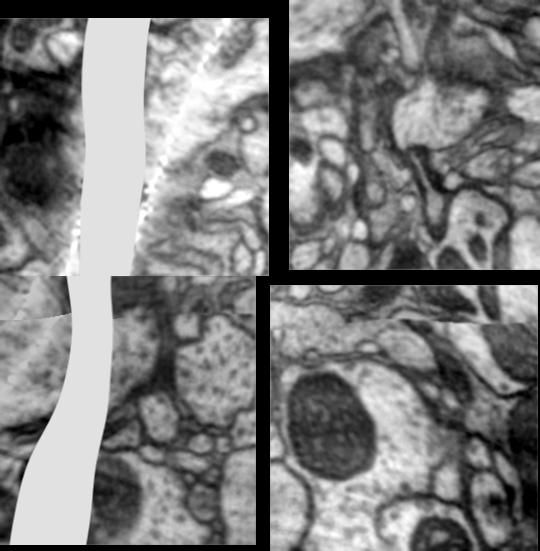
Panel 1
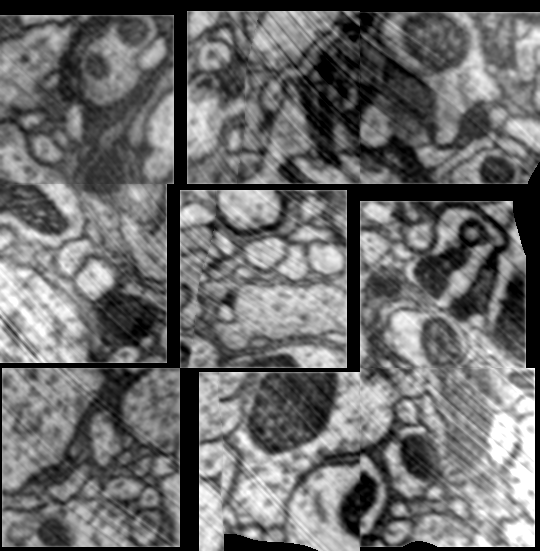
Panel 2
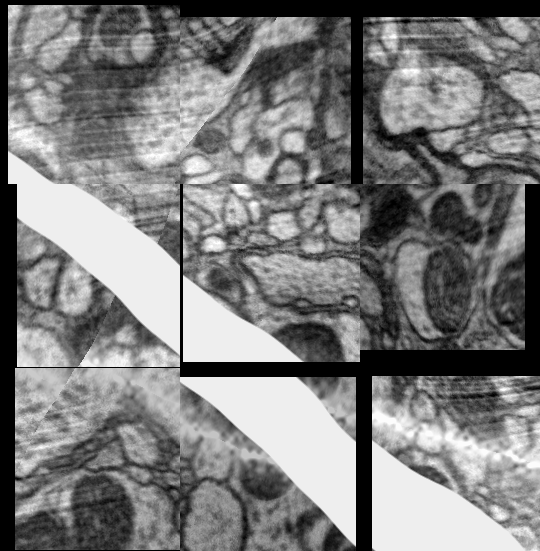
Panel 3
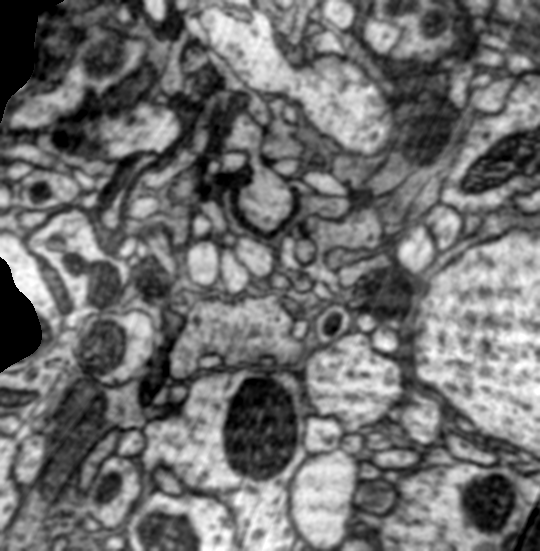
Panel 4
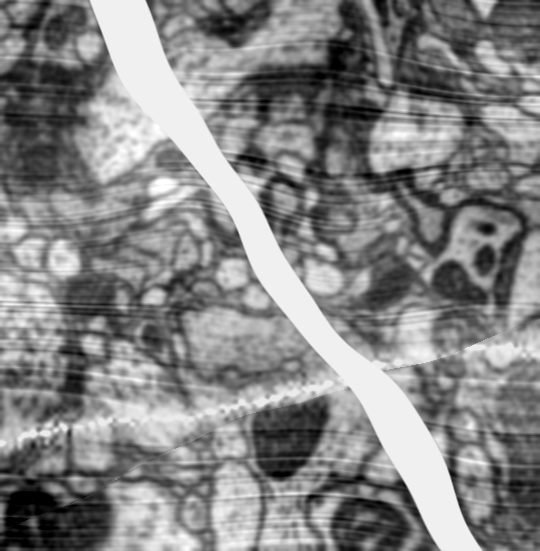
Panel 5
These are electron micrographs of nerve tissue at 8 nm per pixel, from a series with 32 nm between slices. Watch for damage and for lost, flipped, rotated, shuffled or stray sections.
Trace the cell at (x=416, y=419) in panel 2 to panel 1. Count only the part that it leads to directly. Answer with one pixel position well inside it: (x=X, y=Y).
(x=478, y=454)

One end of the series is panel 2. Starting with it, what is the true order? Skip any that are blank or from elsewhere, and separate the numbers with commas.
2, 4, 1, 5, 3

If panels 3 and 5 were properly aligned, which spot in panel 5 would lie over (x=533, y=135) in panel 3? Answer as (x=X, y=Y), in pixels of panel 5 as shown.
(x=511, y=169)

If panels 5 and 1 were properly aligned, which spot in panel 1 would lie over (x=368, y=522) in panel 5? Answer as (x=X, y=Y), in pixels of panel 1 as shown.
(x=443, y=541)

